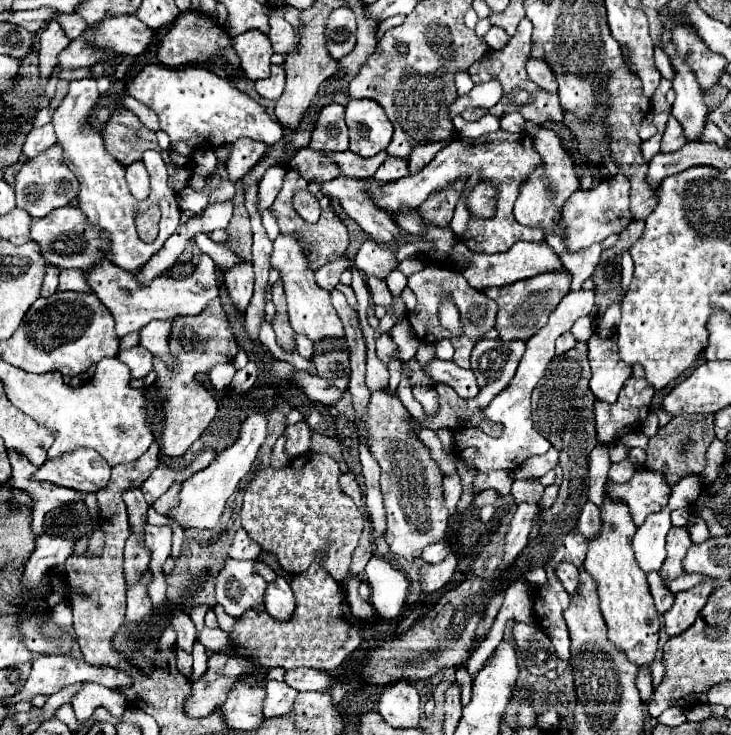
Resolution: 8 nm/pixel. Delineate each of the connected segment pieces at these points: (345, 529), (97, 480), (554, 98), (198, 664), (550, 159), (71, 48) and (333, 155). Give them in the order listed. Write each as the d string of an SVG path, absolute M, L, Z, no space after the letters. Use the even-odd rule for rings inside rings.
M318 453L298 455L284 469L264 469L248 485L240 519L242 527L264 551L278 557L288 573L304 573L316 555L326 549L324 567L334 579L348 575L352 549L362 533L362 513L350 497L340 493L340 469L334 459Z
M92 449L68 453L68 457L46 461L32 475L34 481L48 481L54 485L70 487L76 491L98 491L108 485L110 465Z
M522 19L520 25L518 25L518 31L510 37L510 41L504 45L504 49L498 49L498 51L488 51L488 57L482 57L480 61L474 63L470 67L469 74L478 85L478 83L486 83L486 81L492 81L496 79L500 85L502 85L502 91L506 97L506 103L500 101L494 111L498 117L506 115L506 113L512 113L512 111L520 111L524 115L524 119L530 119L538 125L546 123L546 121L562 121L562 111L560 111L560 101L558 101L558 95L552 95L552 93L544 93L544 89L540 89L538 85L534 85L528 75L526 75L526 61L528 61L528 53L530 53L530 45L532 45L532 23L528 19Z
M196 641L196 643L194 643L194 649L192 649L192 655L194 655L194 665L192 665L190 681L194 683L194 681L196 681L198 677L202 677L204 671L206 671L206 665L208 665L208 651L206 651L206 647L204 647L200 641Z
M540 129L538 133L532 135L532 141L536 143L536 151L540 153L540 157L544 161L544 169L538 169L536 173L532 173L532 177L528 177L528 181L522 185L520 195L516 199L516 205L514 205L514 217L522 225L530 225L530 227L540 225L544 231L550 231L552 223L560 219L560 211L562 211L564 201L576 189L580 189L580 183L574 173L574 163L566 155L566 151L560 143L560 137L554 131Z
M80 35L78 39L74 39L62 53L60 53L60 69L74 69L74 67L92 67L96 61L104 59L104 57L114 57L114 53L100 53L100 51L92 51L84 39L84 35Z
M350 149L348 151L326 151L324 153L326 157L330 157L332 161L336 161L336 165L340 167L340 171L346 175L346 177L354 177L354 179L360 179L360 177L372 177L376 173L376 169L382 165L382 161L388 157L386 151L374 155L374 157L360 157L356 153L352 153Z

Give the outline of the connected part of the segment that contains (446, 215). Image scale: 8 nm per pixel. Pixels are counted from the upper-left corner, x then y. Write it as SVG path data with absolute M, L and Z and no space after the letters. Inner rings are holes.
M460 181L460 185L456 185L456 189L450 189L448 193L432 193L424 205L418 207L418 213L422 215L422 219L430 227L448 226L453 218L462 187L464 187L464 181Z

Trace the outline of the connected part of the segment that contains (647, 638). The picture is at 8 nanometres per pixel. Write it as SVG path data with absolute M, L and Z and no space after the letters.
M604 495L604 503L600 507L602 527L600 533L588 541L588 553L584 559L584 569L598 585L600 609L602 617L608 625L608 637L614 645L618 645L632 663L648 665L656 657L658 649L658 613L654 609L654 599L648 591L646 573L640 569L634 549L632 537L636 533L636 525L630 517L630 509L624 501L614 501Z

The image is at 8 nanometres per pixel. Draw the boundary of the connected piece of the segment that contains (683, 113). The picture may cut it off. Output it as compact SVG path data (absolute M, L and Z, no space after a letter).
M666 45L664 51L672 59L672 65L676 69L676 79L674 79L674 91L676 91L676 101L672 105L672 115L678 119L678 123L684 129L684 135L688 141L700 139L704 127L706 127L706 117L708 109L704 105L700 85L694 79L694 73L680 63L680 59L674 53L674 45Z

